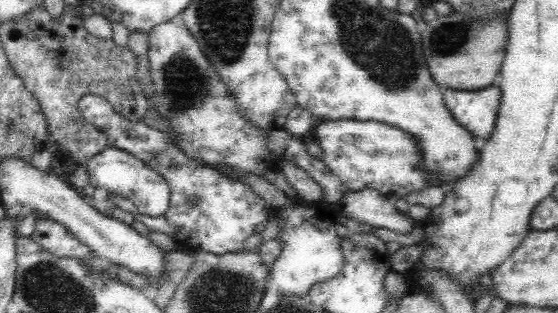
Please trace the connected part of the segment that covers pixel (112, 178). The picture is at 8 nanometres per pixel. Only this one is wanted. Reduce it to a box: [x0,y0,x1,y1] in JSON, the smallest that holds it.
[87,147,171,216]

